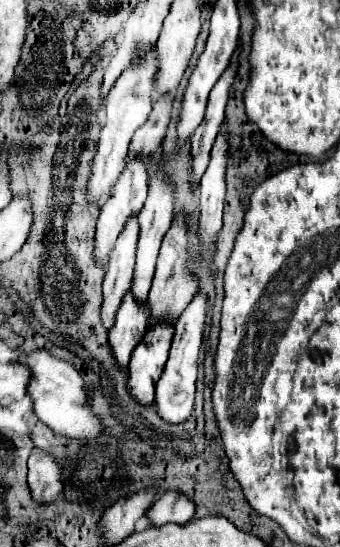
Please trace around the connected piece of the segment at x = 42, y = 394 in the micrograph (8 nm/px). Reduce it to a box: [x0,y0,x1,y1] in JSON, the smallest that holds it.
[16,349,100,439]

